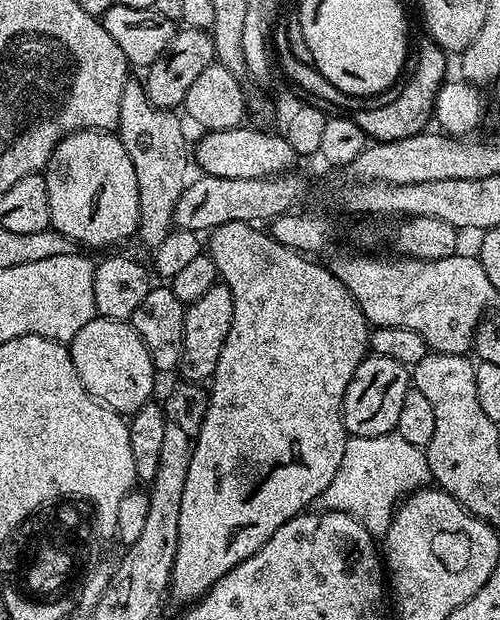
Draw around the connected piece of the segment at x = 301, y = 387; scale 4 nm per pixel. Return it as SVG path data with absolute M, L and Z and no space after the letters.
M245 221L225 223L221 227L210 230L206 238L206 252L213 259L215 272L222 284L231 288L233 295L233 323L229 327L229 335L225 335L225 347L221 347L221 359L217 359L217 371L209 382L207 410L201 423L201 431L195 440L195 450L189 463L189 476L185 478L185 495L181 495L181 519L179 520L179 546L175 562L171 567L170 596L179 601L194 603L204 597L217 579L221 579L237 563L249 559L267 542L289 519L304 512L310 501L318 502L324 491L333 483L333 475L337 475L337 467L341 467L341 455L345 455L345 443L348 432L343 425L343 396L347 390L349 379L353 379L353 371L362 363L369 353L369 326L361 307L349 295L345 283L337 279L326 264L318 265L318 260L304 255L297 249L290 249L281 244L270 232L261 230L254 224Z

